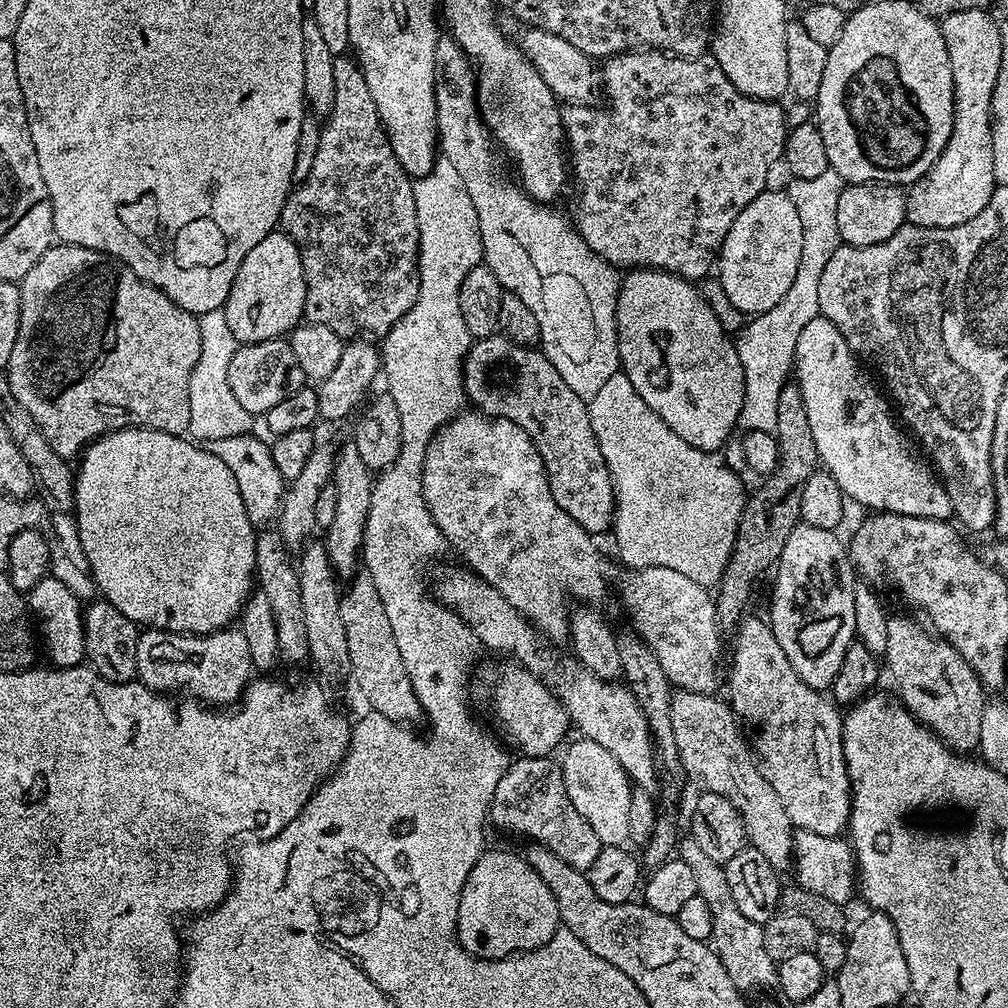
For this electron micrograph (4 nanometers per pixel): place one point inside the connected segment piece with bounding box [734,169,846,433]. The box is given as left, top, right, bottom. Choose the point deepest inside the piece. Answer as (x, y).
(766, 346)

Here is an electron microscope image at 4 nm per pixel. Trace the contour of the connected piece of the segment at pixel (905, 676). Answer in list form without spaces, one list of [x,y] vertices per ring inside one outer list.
[[[889,615],[886,626],[886,650],[882,657],[883,663],[892,671],[892,680],[896,683],[895,695],[904,708],[925,728],[943,742],[944,747],[951,748],[957,754],[972,754],[980,747],[980,735],[982,734],[982,710],[986,703],[986,689],[983,682],[974,674],[974,670],[954,650],[952,644],[941,640],[935,631],[929,630],[923,623],[911,620],[908,616]]]

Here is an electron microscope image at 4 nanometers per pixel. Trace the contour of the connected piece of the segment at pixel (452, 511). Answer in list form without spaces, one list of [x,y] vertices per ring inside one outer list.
[[[464,410],[453,416],[444,427],[437,430],[431,442],[428,443],[424,459],[424,473],[422,474],[422,494],[438,530],[445,538],[447,547],[453,548],[465,560],[461,561],[471,571],[482,577],[494,590],[498,590],[498,594],[502,594],[502,598],[506,598],[506,602],[510,602],[510,606],[514,606],[514,610],[522,613],[536,627],[537,632],[549,641],[557,642],[556,640],[567,641],[569,639],[570,607],[568,608],[568,599],[571,596],[580,600],[576,602],[596,602],[592,600],[600,600],[607,594],[608,579],[615,574],[615,566],[596,549],[596,544],[592,541],[595,540],[593,533],[578,526],[578,522],[574,522],[574,518],[570,518],[570,514],[566,514],[566,510],[562,510],[562,506],[558,506],[558,502],[554,502],[554,494],[550,494],[550,482],[540,452],[526,434],[526,430],[522,430],[522,426],[518,426],[514,421],[485,416],[479,410]]]

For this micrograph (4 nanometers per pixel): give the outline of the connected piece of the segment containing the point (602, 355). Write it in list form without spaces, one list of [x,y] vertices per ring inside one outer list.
[[[437,44],[436,66],[439,76],[436,82],[438,152],[443,160],[453,164],[454,170],[458,170],[470,194],[470,202],[474,202],[474,210],[478,214],[478,230],[482,234],[483,263],[494,270],[494,278],[498,278],[500,287],[522,298],[534,318],[538,318],[538,347],[552,363],[554,370],[562,374],[562,382],[566,382],[566,386],[570,386],[570,390],[574,390],[578,398],[585,402],[590,401],[594,394],[598,394],[598,390],[602,390],[604,383],[610,379],[610,374],[621,371],[620,353],[616,350],[616,303],[622,287],[621,277],[617,269],[588,249],[575,227],[565,217],[564,221],[552,206],[532,199],[519,187],[503,188],[496,181],[496,176],[492,173],[492,160],[488,157],[490,133],[480,114],[476,91],[478,73],[473,61],[461,50],[459,44]]]

